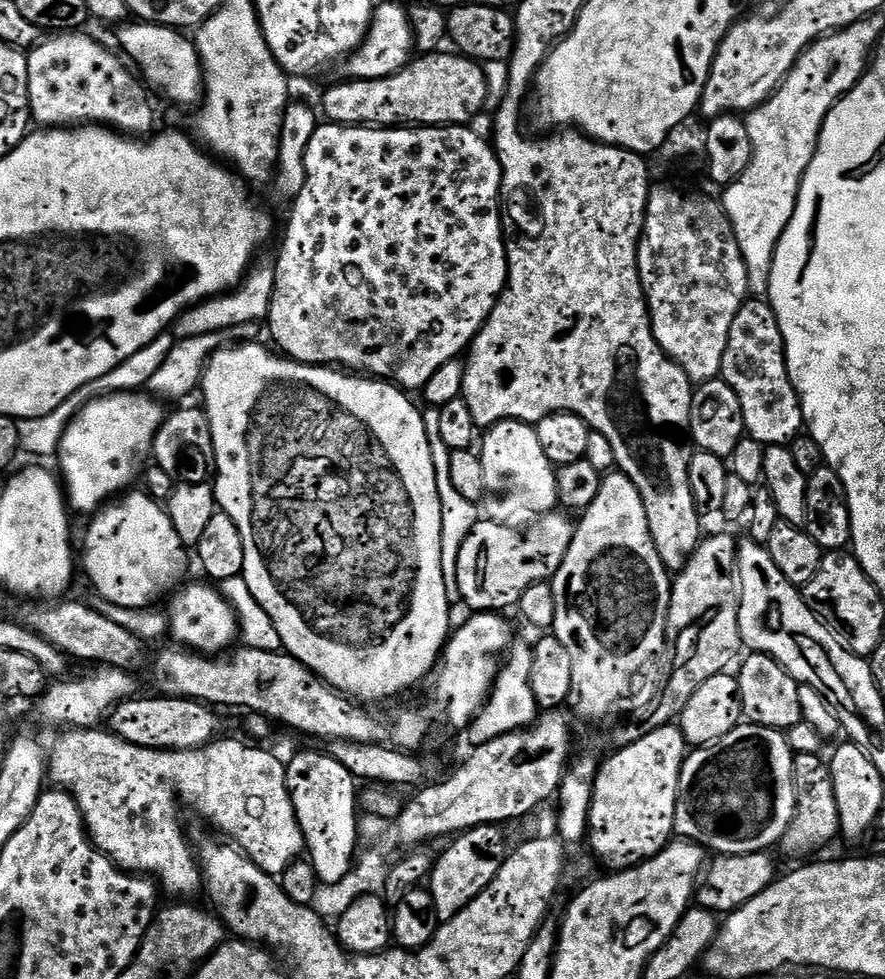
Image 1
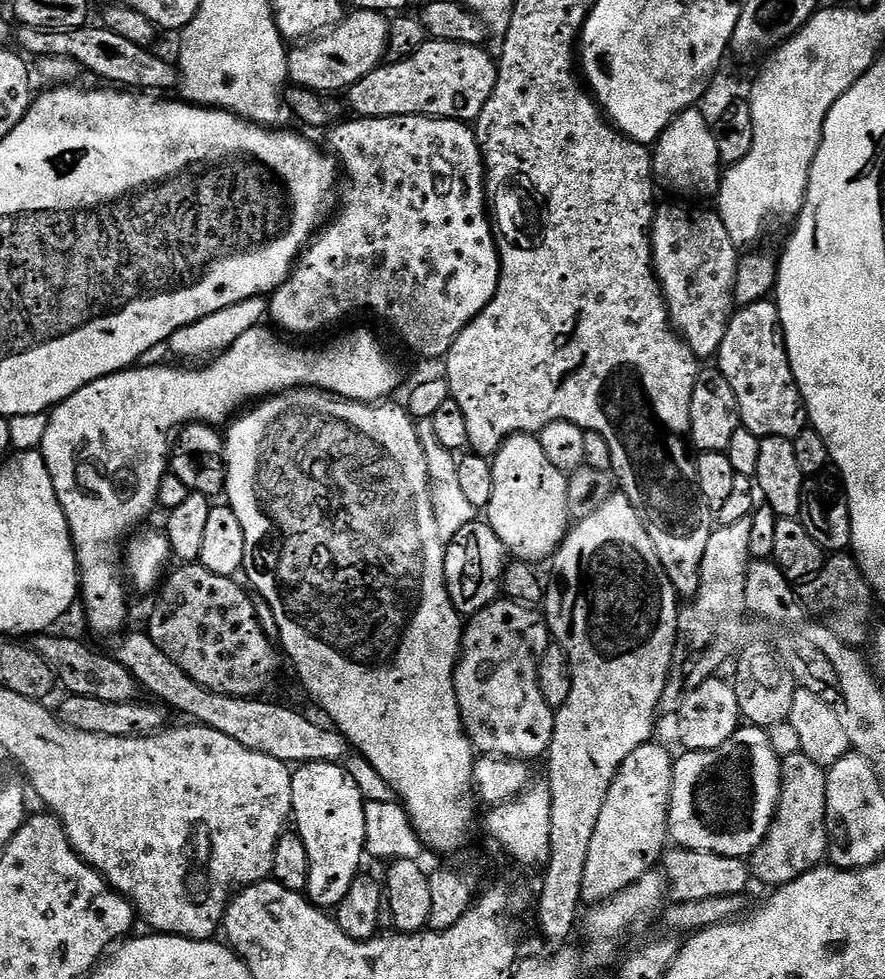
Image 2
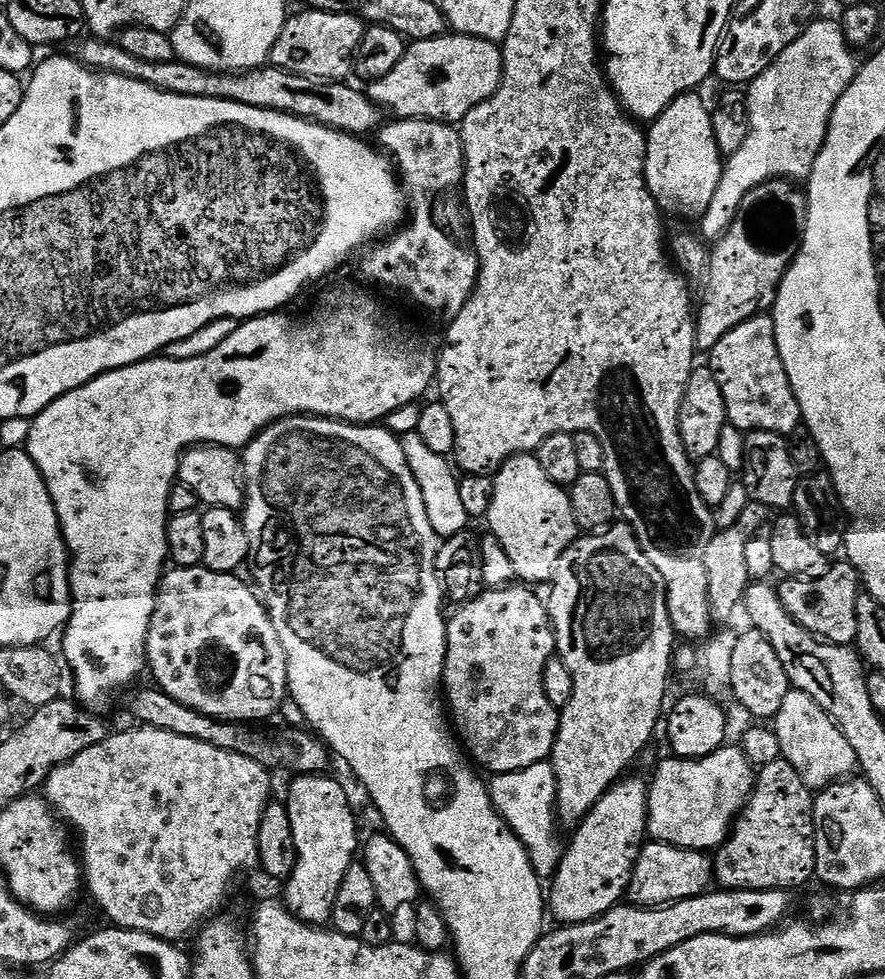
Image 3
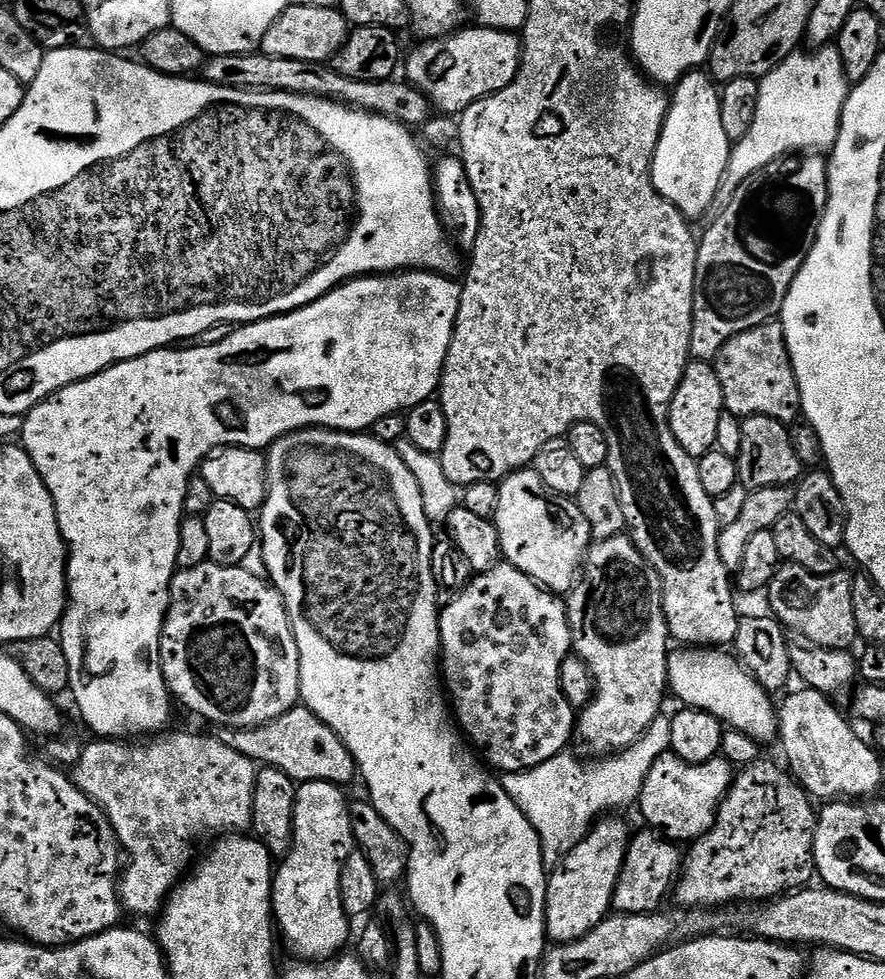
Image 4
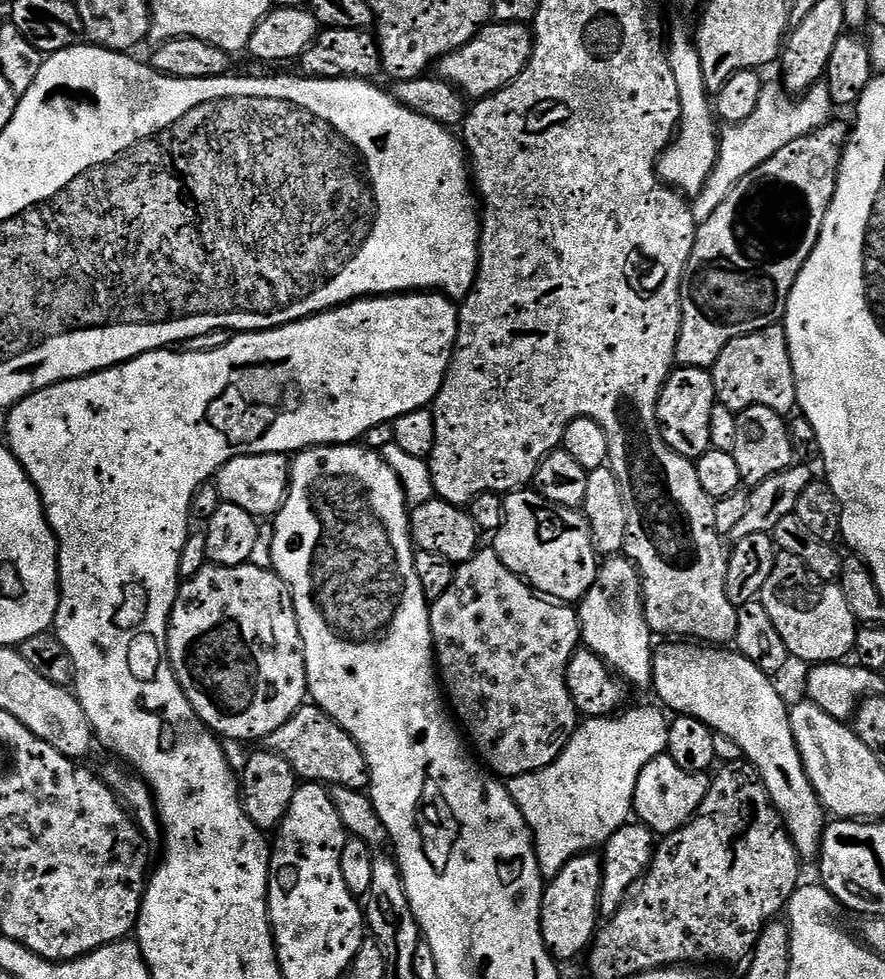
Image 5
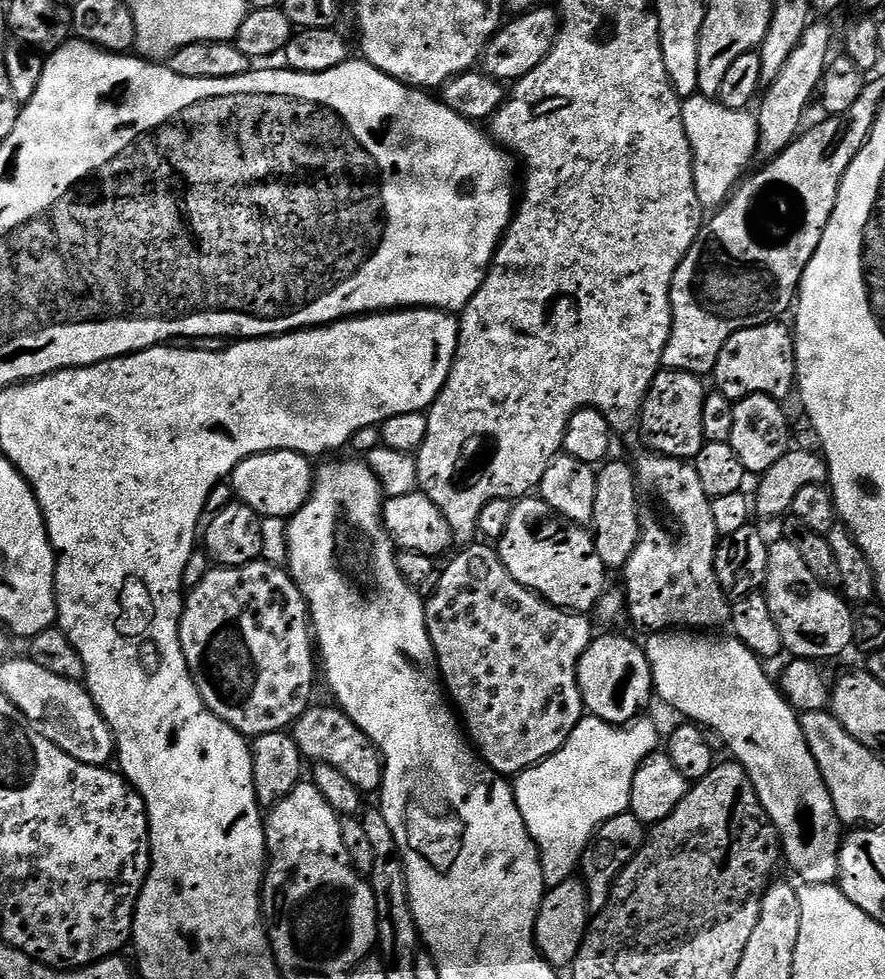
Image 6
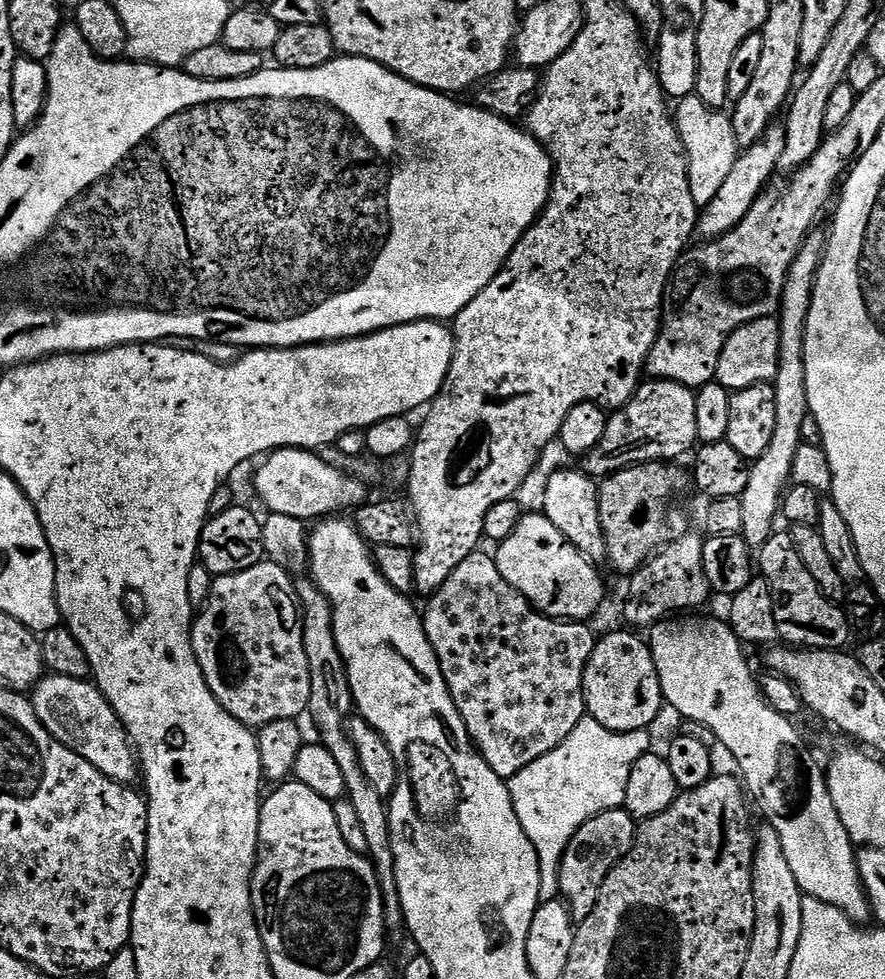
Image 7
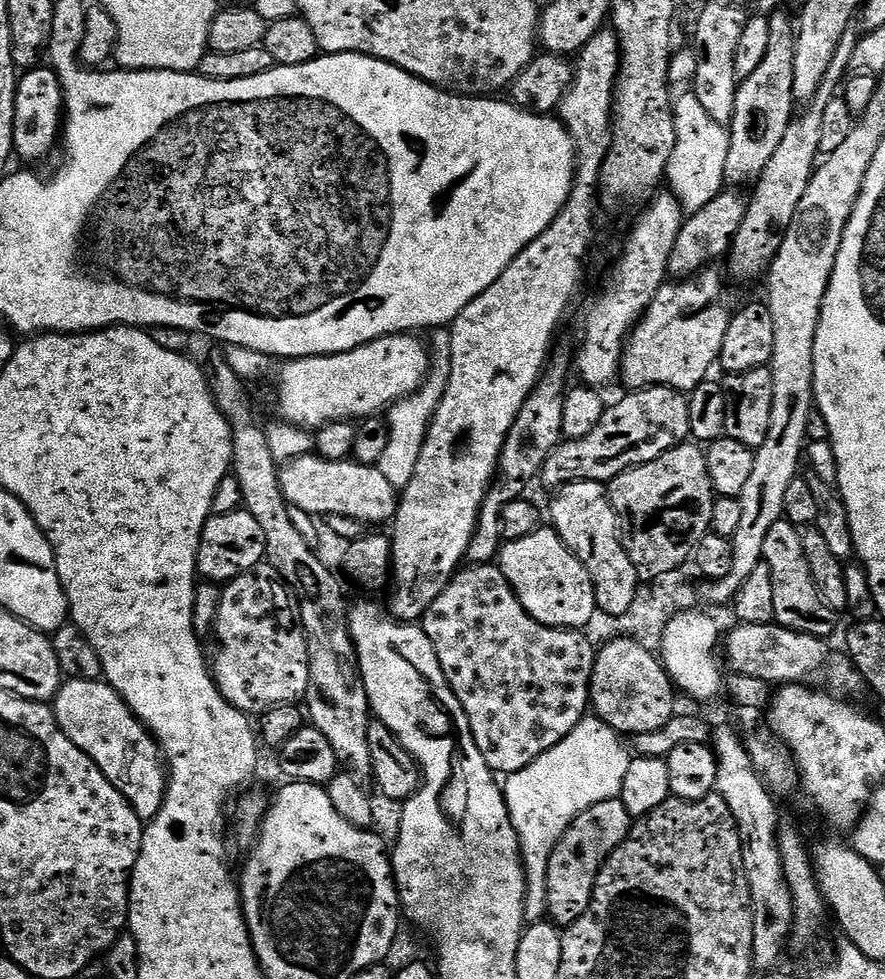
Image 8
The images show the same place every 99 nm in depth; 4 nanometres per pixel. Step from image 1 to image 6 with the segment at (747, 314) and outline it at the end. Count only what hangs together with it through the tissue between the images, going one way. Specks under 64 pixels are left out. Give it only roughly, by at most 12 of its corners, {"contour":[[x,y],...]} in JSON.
{"contour":[[784,322],[738,330],[722,346],[715,391],[783,401],[796,388]]}

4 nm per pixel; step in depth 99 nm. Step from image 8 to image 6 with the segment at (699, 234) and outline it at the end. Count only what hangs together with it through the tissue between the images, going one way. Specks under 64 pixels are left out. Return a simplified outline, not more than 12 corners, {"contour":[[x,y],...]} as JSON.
{"contour":[[827,19],[809,24],[755,113],[761,157],[789,148],[830,61]]}

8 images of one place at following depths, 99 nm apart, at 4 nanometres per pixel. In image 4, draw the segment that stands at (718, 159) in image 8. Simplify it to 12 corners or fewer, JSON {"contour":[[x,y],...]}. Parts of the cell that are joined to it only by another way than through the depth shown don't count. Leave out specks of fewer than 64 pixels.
{"contour":[[836,46],[759,81],[717,201],[789,154],[835,144],[850,91]]}

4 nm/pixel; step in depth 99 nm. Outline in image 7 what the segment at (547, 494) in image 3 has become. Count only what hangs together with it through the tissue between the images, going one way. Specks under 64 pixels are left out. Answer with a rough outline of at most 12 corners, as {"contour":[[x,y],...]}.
{"contour":[[543,514],[494,559],[537,612],[587,621],[604,580]]}

